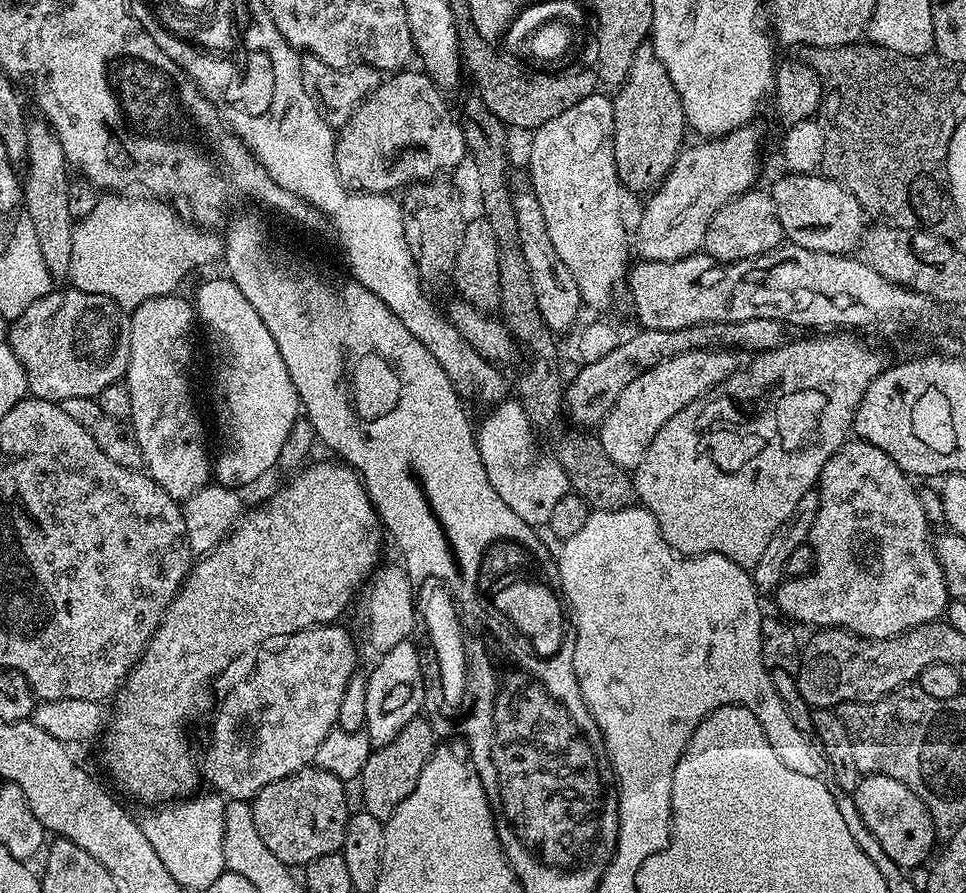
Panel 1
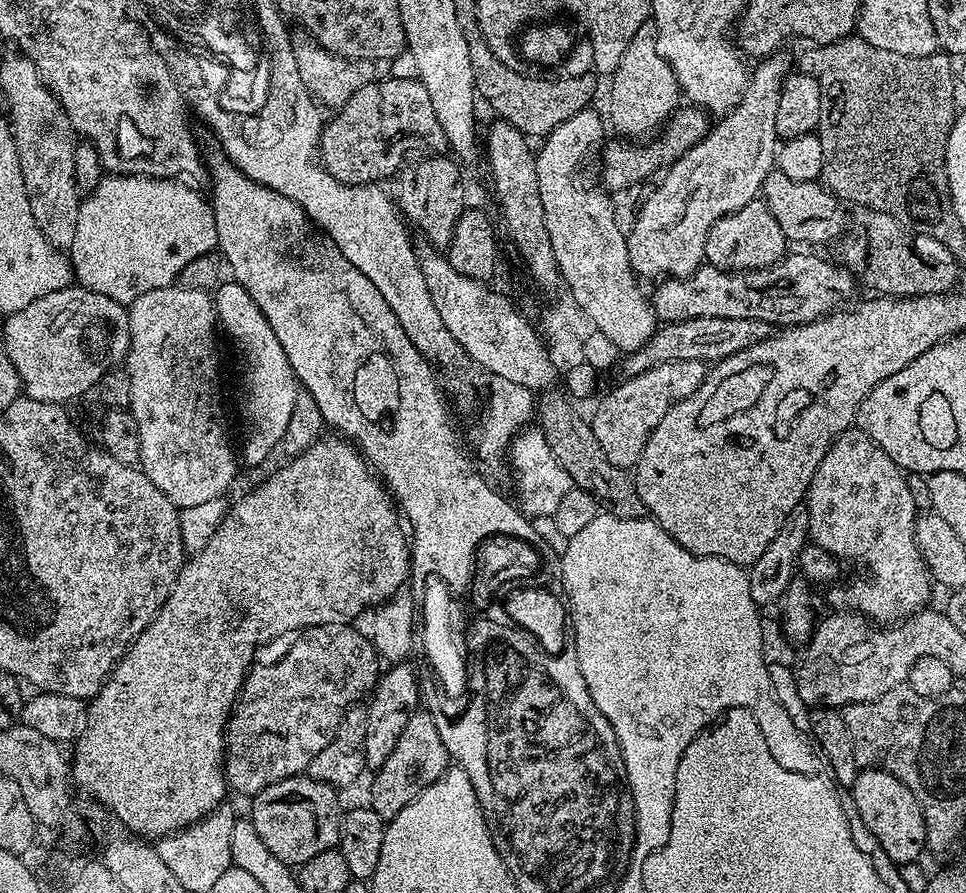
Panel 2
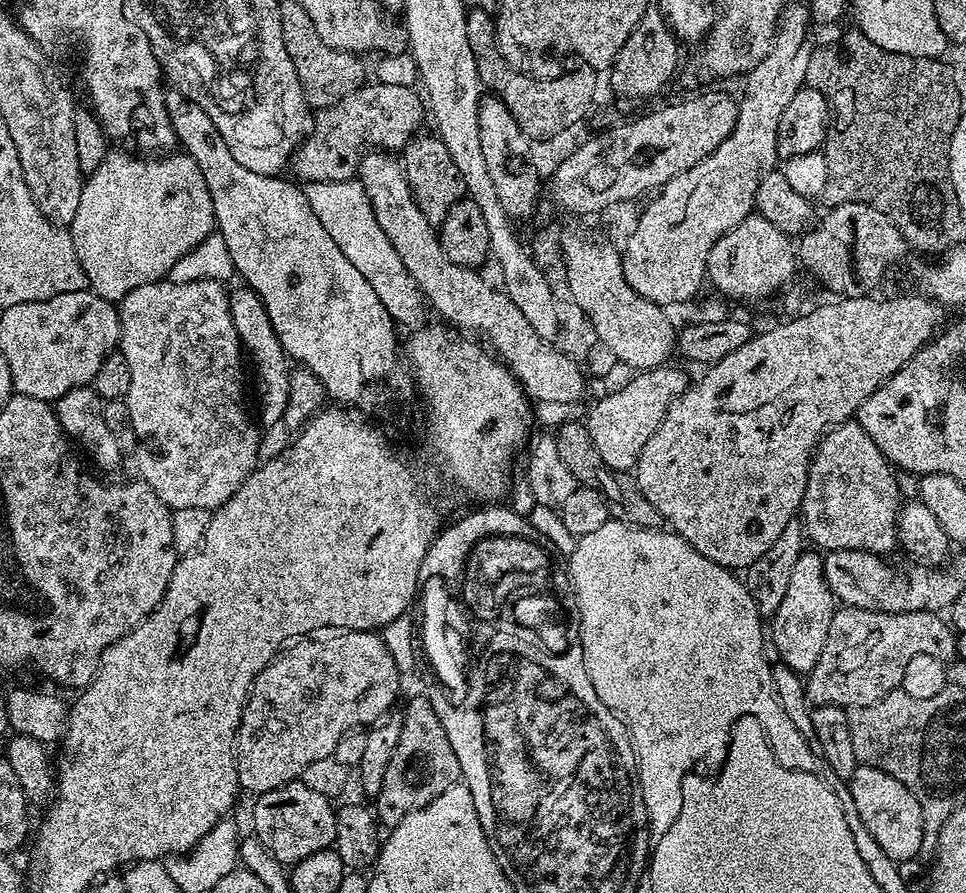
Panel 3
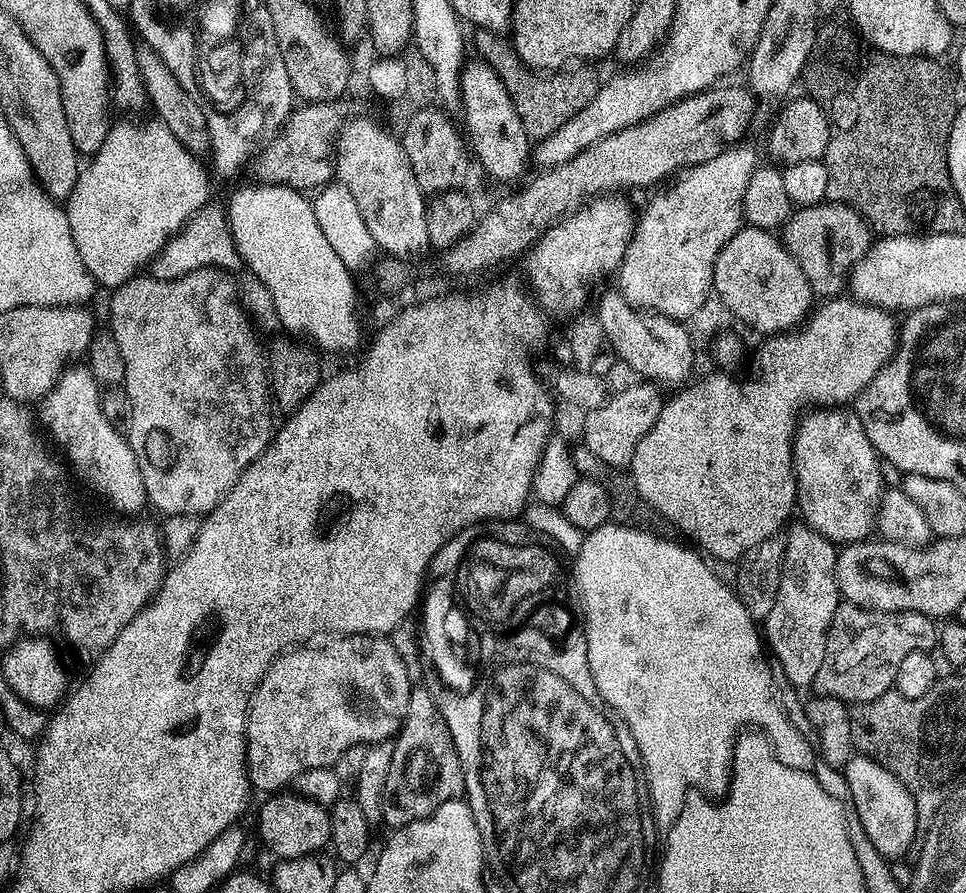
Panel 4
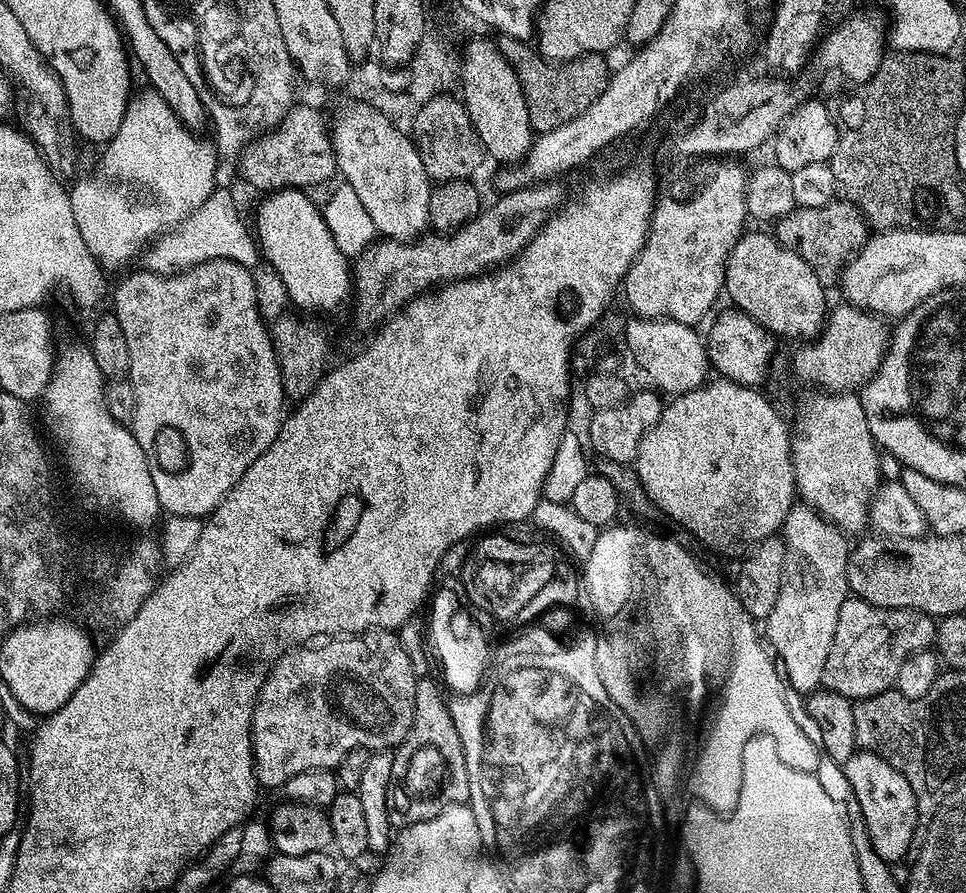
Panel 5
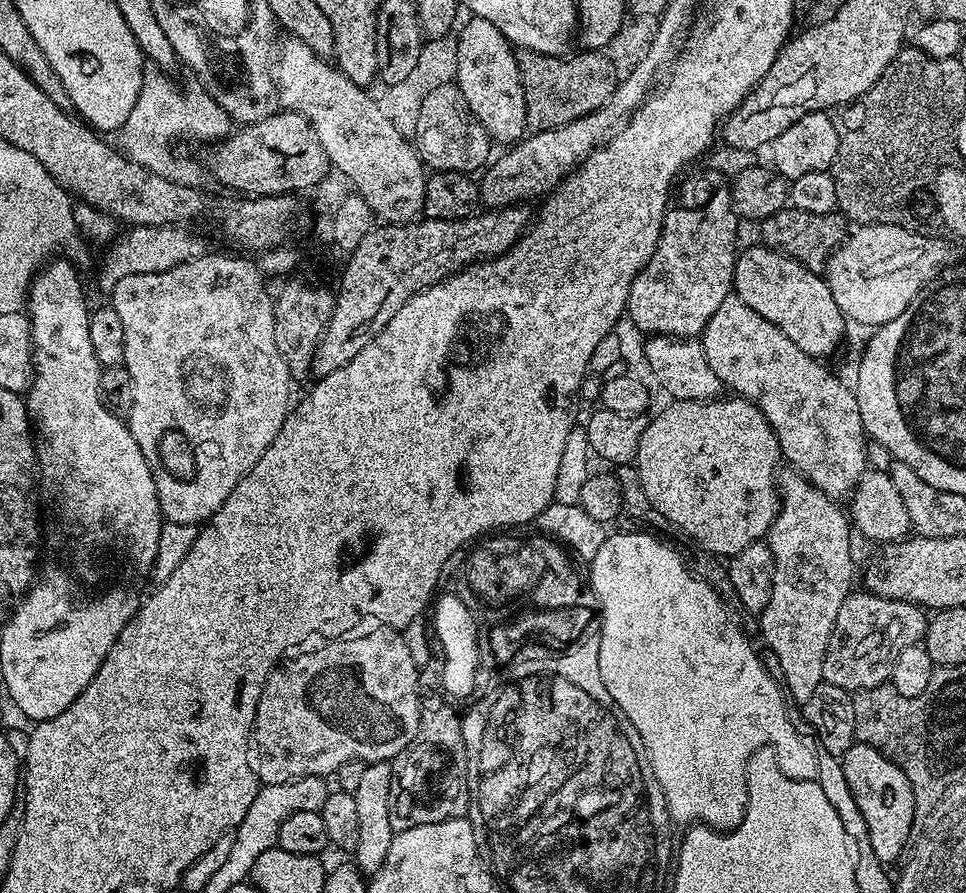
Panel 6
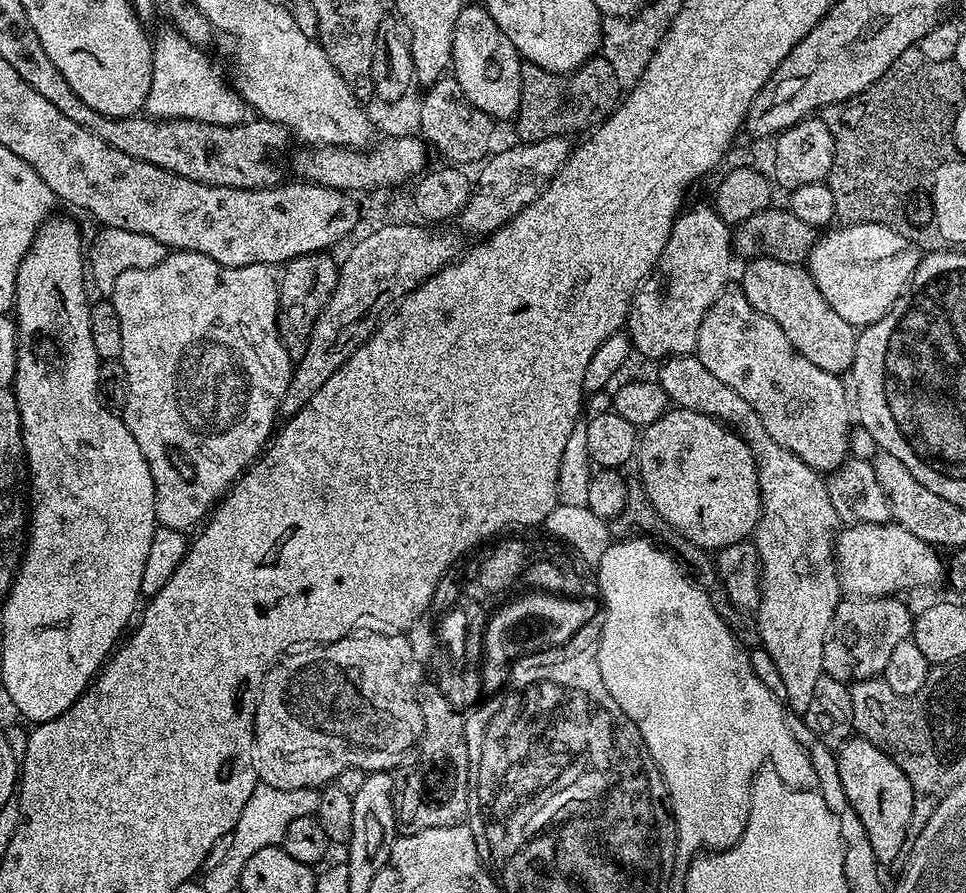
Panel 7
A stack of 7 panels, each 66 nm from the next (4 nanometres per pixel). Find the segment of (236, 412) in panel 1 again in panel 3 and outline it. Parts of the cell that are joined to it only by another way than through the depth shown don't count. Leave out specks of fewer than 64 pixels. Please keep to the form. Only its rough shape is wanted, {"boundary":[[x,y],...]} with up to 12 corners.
{"boundary":[[256,291],[228,298],[260,387],[260,416],[279,425],[290,360]]}

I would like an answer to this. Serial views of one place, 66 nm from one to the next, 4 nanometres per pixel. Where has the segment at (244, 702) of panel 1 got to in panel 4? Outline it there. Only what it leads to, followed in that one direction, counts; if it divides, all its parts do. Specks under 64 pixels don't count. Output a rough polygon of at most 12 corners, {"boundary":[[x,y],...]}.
{"boundary":[[384,634],[288,656],[248,703],[249,785],[287,789],[395,737]]}

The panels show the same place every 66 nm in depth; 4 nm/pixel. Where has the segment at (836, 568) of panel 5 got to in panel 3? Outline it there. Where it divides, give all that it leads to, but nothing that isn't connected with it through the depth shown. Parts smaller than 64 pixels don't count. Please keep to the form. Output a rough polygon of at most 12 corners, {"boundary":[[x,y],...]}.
{"boundary":[[819,551],[800,553],[770,644],[796,672],[818,662],[838,607]]}

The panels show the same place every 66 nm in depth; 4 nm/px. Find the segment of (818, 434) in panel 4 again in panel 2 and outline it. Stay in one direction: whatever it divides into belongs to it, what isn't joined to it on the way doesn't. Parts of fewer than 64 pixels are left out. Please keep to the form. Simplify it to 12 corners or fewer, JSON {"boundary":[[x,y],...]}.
{"boundary":[[849,430],[814,470],[811,543],[868,567],[833,609],[927,605],[906,473]]}

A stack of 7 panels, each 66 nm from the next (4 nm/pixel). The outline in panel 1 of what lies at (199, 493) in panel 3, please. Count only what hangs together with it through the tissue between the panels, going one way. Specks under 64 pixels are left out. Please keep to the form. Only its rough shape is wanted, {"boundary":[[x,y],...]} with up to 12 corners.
{"boundary":[[193,305],[131,309],[130,423],[152,481],[209,483],[192,397]]}

